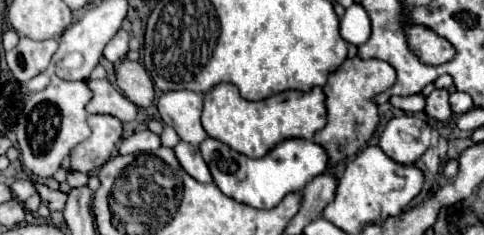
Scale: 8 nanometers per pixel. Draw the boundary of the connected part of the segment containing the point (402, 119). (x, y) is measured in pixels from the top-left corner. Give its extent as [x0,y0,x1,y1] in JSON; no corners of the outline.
[379,116,431,166]

